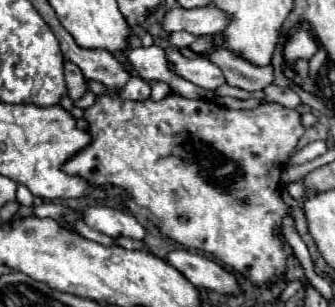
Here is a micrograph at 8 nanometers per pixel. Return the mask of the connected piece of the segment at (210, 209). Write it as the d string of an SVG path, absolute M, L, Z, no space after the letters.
M101 95L99 101L85 109L85 119L91 123L89 127L89 133L93 137L91 145L83 151L79 151L73 159L69 159L65 165L63 165L63 171L69 173L69 175L81 175L83 179L87 179L89 183L93 185L105 185L105 183L113 183L113 185L119 185L123 191L129 193L131 201L135 201L137 205L143 205L147 207L157 219L161 219L161 225L159 229L171 237L173 241L185 245L185 247L191 247L191 249L201 249L201 251L207 251L207 253L213 253L219 261L231 265L235 271L239 271L241 275L249 277L253 283L259 283L259 285L265 285L271 277L283 277L285 273L285 261L287 257L291 255L291 247L285 245L281 239L277 239L273 235L273 227L279 225L281 227L281 219L283 215L287 213L285 209L285 203L281 199L281 193L279 193L279 177L281 177L281 171L289 159L289 155L295 151L301 135L305 133L305 127L301 125L301 115L299 111L295 109L287 109L283 105L277 105L277 103L263 103L255 109L243 109L243 111L233 111L233 109L225 109L223 105L217 105L215 101L209 101L209 99L199 99L199 101L193 101L193 99L185 99L181 95L167 95L165 99L161 101L121 101L119 97L111 97L111 95Z

